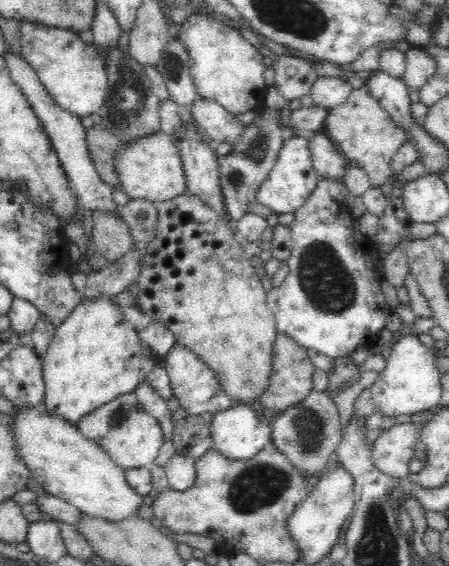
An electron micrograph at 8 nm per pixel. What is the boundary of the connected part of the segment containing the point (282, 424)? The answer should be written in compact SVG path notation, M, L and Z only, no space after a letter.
M310 390L298 403L290 404L271 422L270 442L298 473L316 476L330 461L341 441L340 413L332 397Z

